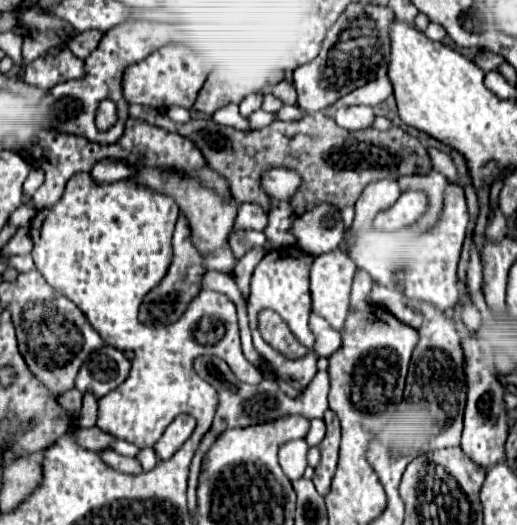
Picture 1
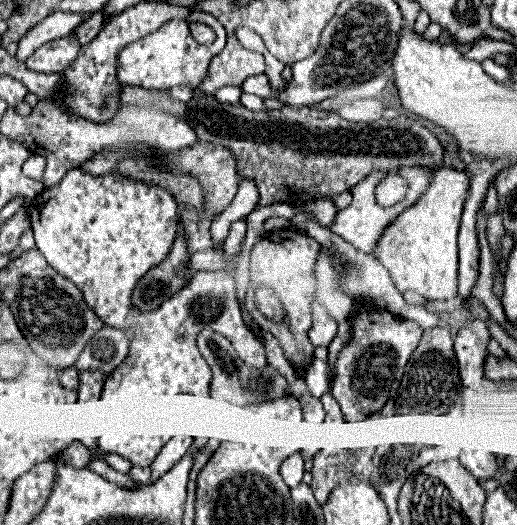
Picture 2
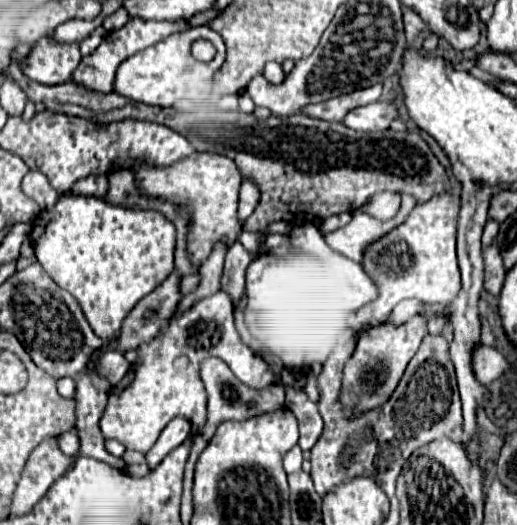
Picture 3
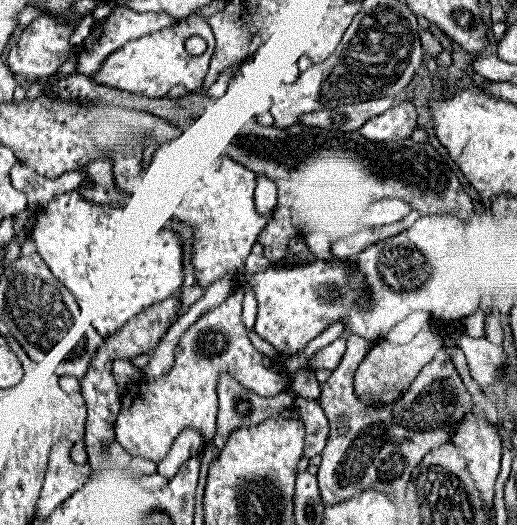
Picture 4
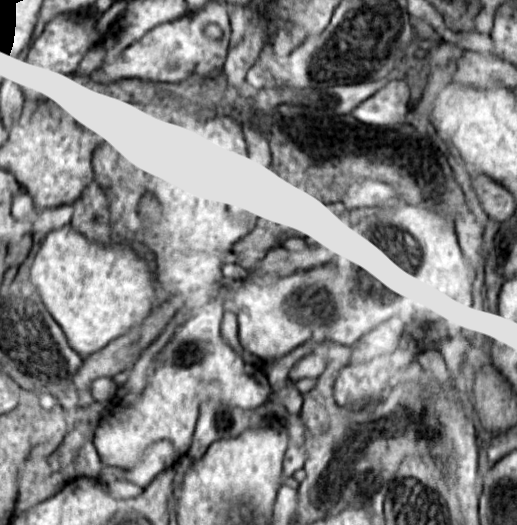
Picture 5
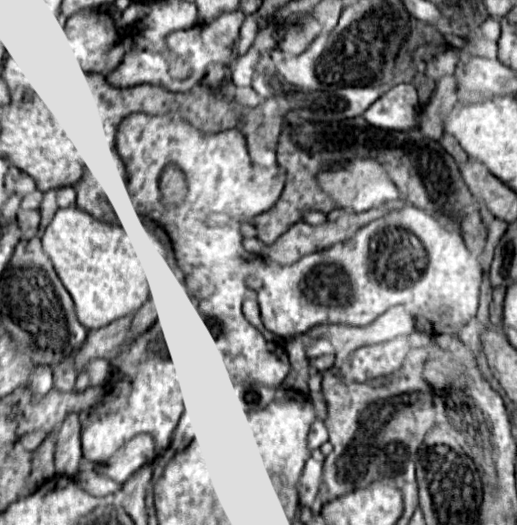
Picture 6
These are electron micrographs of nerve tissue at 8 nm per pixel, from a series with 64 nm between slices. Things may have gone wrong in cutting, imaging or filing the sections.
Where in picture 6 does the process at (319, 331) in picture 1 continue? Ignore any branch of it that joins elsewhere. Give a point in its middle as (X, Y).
(313, 348)

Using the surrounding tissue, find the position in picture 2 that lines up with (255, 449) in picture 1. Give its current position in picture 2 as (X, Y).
(255, 461)

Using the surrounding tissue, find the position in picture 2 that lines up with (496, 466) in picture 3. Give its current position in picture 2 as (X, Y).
(496, 486)

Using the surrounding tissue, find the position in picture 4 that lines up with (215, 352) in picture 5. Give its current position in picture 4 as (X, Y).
(233, 344)

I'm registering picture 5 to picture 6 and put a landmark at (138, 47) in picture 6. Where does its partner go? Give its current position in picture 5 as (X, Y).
(121, 45)

